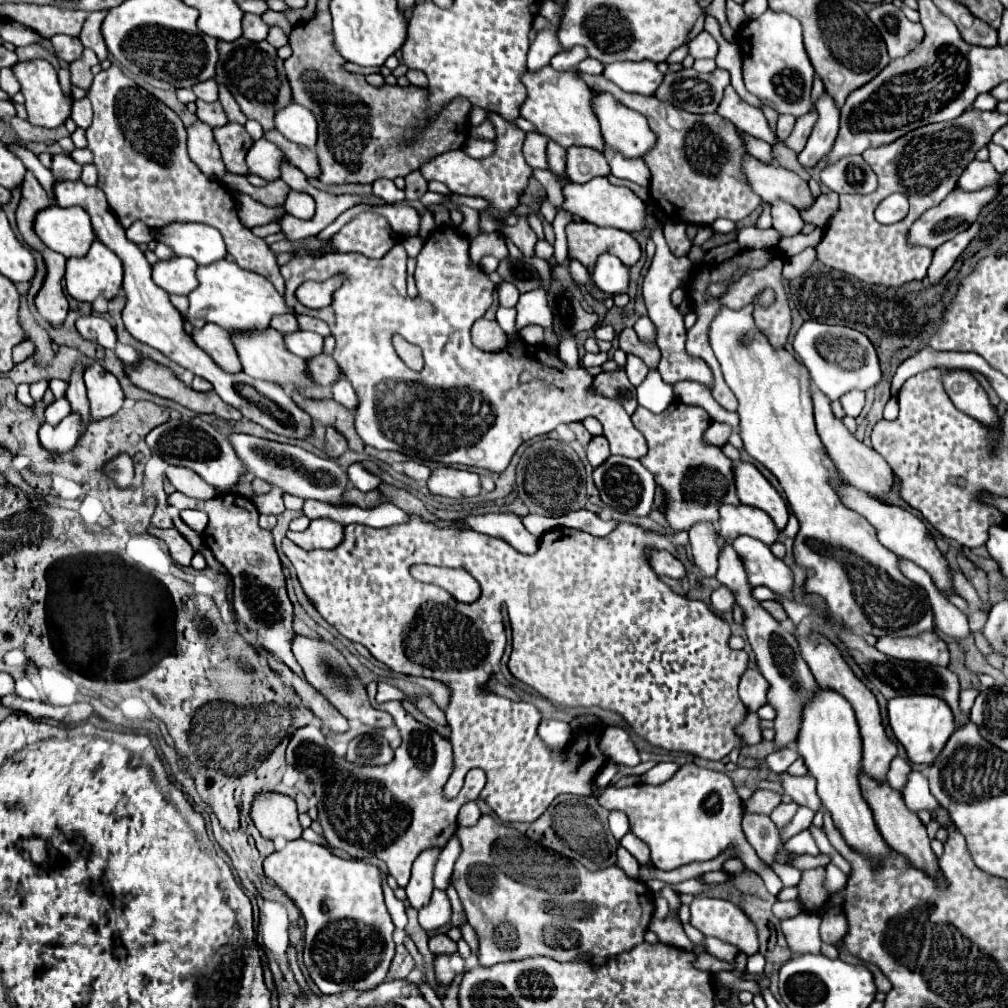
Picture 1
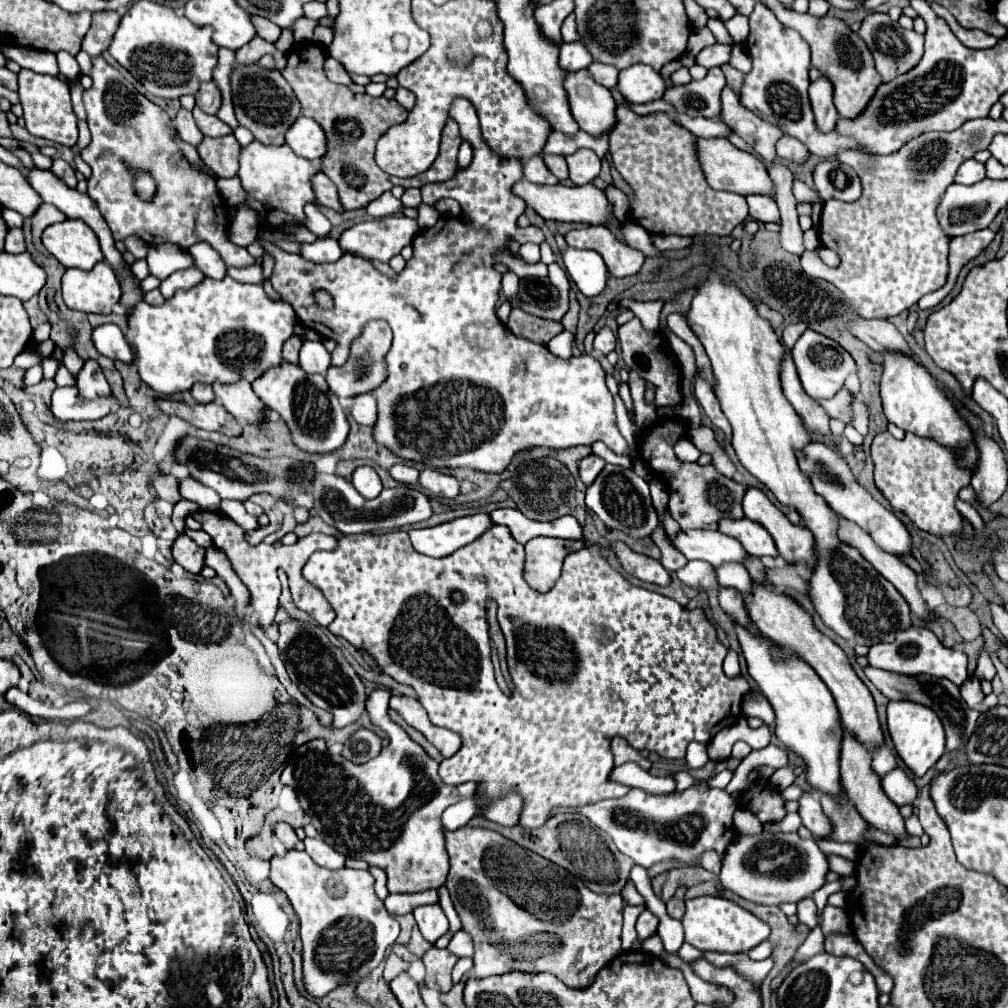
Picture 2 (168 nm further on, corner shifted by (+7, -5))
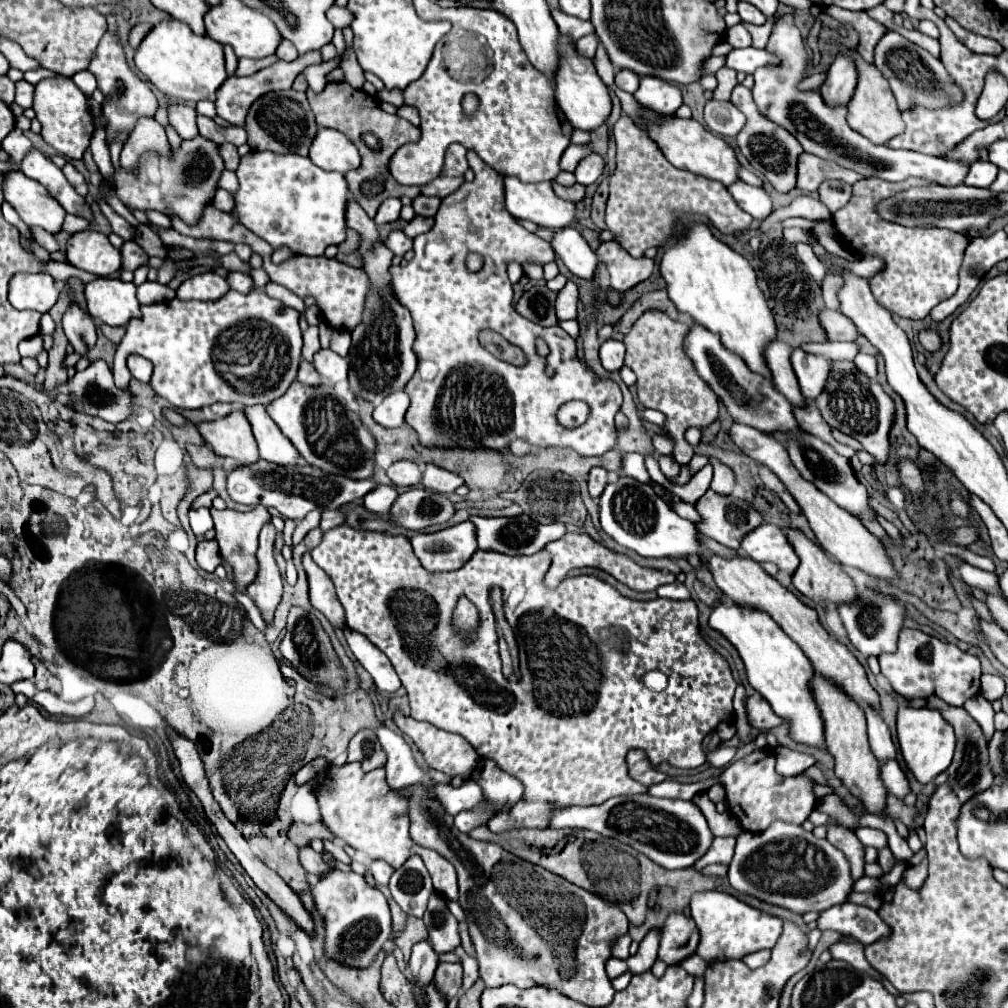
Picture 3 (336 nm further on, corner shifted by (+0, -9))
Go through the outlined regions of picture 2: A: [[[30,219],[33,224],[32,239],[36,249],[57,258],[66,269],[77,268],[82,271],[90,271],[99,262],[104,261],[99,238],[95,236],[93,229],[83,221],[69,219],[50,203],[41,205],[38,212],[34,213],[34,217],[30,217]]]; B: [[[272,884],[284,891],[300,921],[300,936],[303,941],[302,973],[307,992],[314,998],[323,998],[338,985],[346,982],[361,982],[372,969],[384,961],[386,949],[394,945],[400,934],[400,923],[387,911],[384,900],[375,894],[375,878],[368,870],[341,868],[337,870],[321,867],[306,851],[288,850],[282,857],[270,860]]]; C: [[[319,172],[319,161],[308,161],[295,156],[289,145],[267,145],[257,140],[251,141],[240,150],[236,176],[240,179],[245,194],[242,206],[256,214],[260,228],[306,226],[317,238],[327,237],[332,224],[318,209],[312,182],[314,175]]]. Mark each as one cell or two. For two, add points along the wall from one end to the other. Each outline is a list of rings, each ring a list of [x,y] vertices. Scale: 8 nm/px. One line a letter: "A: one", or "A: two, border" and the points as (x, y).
A: two, border (67, 218), (50, 224), (42, 232), (41, 244), (45, 252)
B: one
C: two, border (317, 206), (308, 203), (303, 208), (306, 225)

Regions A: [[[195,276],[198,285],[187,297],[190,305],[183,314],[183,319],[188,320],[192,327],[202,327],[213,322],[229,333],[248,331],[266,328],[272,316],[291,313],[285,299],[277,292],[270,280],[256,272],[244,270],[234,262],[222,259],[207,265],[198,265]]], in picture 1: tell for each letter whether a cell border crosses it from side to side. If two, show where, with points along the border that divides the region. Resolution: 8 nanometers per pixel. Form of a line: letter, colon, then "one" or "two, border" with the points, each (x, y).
A: one

